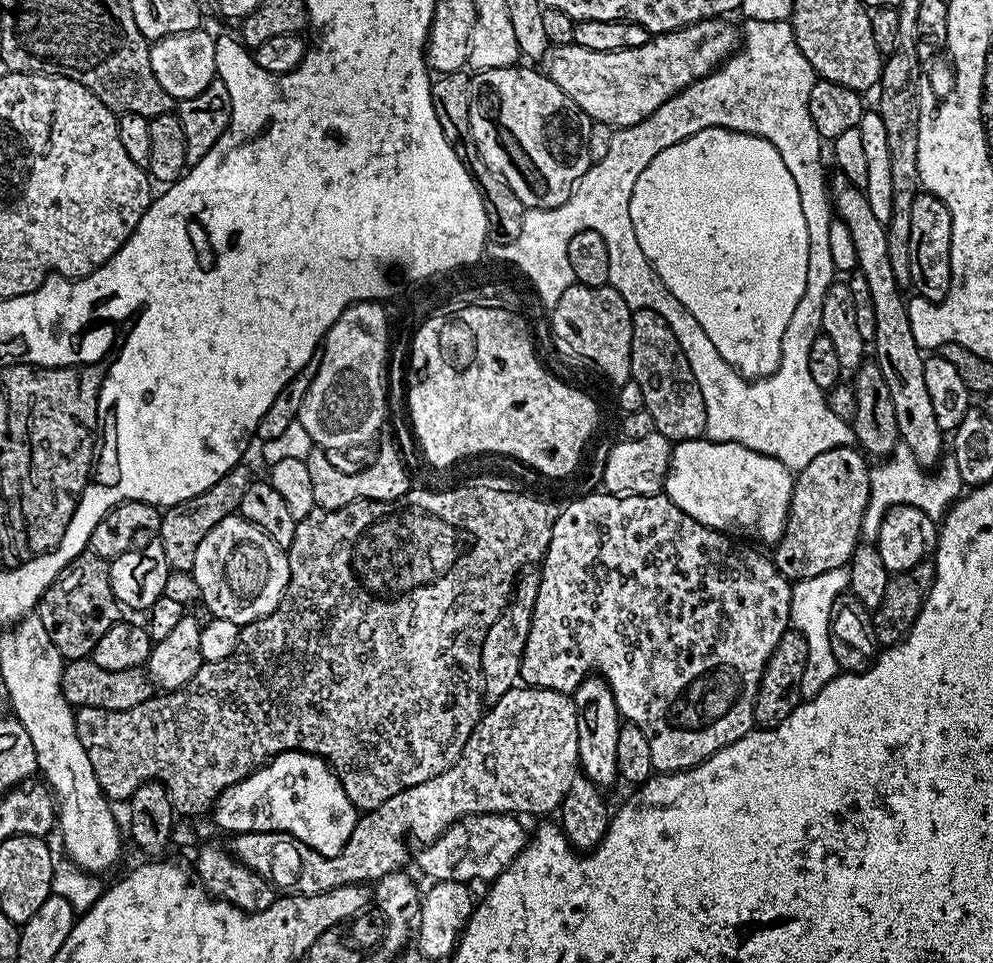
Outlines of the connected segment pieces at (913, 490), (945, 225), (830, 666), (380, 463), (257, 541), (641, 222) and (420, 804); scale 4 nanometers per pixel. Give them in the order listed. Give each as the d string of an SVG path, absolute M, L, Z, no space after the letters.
M903 442L897 444L885 460L879 461L878 466L873 465L869 472L870 498L867 510L863 514L861 539L865 543L875 543L878 530L881 529L882 518L894 505L917 506L929 518L937 522L943 521L945 513L951 508L963 493L964 485L961 482L961 471L958 470L957 462L951 456L945 457L931 477L925 472L914 458L913 452Z
M920 190L913 200L910 215L910 278L911 291L919 299L936 304L950 294L952 267L950 266L950 246L952 245L952 219L946 202L932 192Z
M842 567L838 570L826 570L826 574L818 574L814 578L798 580L792 584L791 623L794 625L795 631L801 632L806 638L806 646L808 647L806 670L804 673L802 673L802 686L800 687L800 695L804 700L812 700L838 674L836 659L830 650L830 634L828 633L828 627L830 626L830 614L832 613L834 602L837 598L839 598L839 596L845 595L845 593L848 591L849 587L847 567Z
M392 440L381 442L376 457L361 472L343 472L328 456L331 455L325 449L316 446L307 459L317 508L341 508L359 500L396 500L410 491L404 460Z
M227 516L218 522L218 526L214 526L214 530L210 530L210 534L206 534L206 538L202 538L202 542L198 542L190 579L196 583L200 591L199 599L210 606L215 619L229 620L243 626L269 616L278 606L288 585L288 553L243 516Z
M707 128L698 134L688 136L674 146L666 146L662 154L658 154L638 174L638 182L634 182L634 190L630 194L630 222L634 226L634 235L638 238L638 246L642 246L642 254L652 263L658 278L698 318L698 326L706 330L706 338L714 342L714 348L722 358L741 376L745 378L763 378L772 375L780 364L782 354L782 338L786 334L786 326L790 326L790 318L794 315L794 306L798 306L798 298L806 290L806 270L808 269L808 239L806 238L806 218L802 214L802 198L798 194L798 186L794 178L790 178L790 170L786 170L786 162L782 162L782 154L774 150L774 146L765 136L751 136L748 132L735 132L729 128Z
M517 686L502 694L502 698L495 700L491 707L489 712L487 709L481 715L479 724L470 734L462 754L456 759L454 766L450 766L450 770L418 786L410 786L394 794L394 798L382 802L382 806L365 811L357 819L346 846L342 846L338 854L318 854L318 850L306 846L306 842L294 838L288 832L242 832L235 837L236 859L260 875L266 874L269 881L285 893L313 896L347 884L367 885L381 880L390 872L403 869L407 865L404 863L410 860L408 844L404 841L408 832L417 840L417 845L425 846L435 842L452 824L465 816L484 813L522 814L520 812L544 816L547 812L555 813L564 803L564 795L566 790L570 790L570 782L578 775L580 755L575 699L566 692Z

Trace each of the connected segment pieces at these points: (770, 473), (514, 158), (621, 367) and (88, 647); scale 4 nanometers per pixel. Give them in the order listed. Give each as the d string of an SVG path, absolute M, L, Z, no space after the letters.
M701 438L682 440L673 447L672 461L668 467L668 476L664 479L662 492L663 495L670 497L674 506L678 506L683 512L690 514L690 518L702 522L708 528L732 530L728 528L749 524L769 546L775 546L784 537L793 483L793 469L778 462L778 458L770 458L766 454L755 452L734 442Z
M513 66L510 68L495 68L494 70L482 70L476 72L470 79L470 126L474 134L474 142L478 146L478 154L486 162L486 166L490 166L490 170L494 170L496 176L501 176L503 180L510 186L510 190L514 190L514 194L518 194L518 198L524 204L525 209L530 208L557 208L562 202L566 202L566 198L570 198L573 187L580 181L582 174L586 174L586 170L592 165L590 158L590 132L593 121L581 108L576 105L570 98L566 98L566 94L562 94L562 90L553 82L543 71L535 72L532 68L520 68L521 66Z
M569 283L568 289L558 298L558 302L551 305L552 328L556 336L564 344L569 344L584 360L589 360L604 376L609 376L616 386L627 383L632 378L630 366L630 334L632 333L633 309L611 286L591 288L585 284Z
M90 550L85 551L61 570L56 581L40 598L40 621L42 626L46 626L46 634L50 634L65 661L91 657L94 646L98 646L98 638L102 638L110 626L119 624L122 619L122 607L111 589L108 570L109 561L95 556Z

